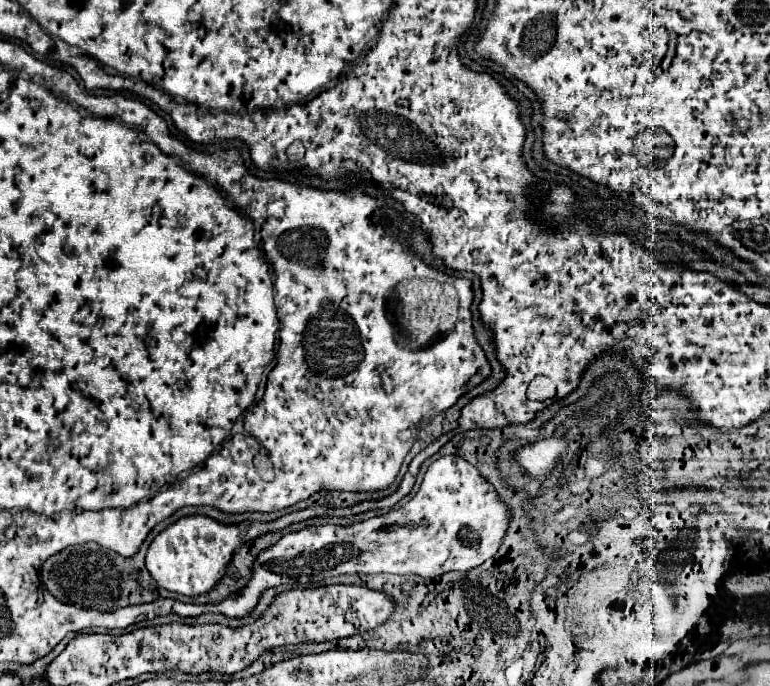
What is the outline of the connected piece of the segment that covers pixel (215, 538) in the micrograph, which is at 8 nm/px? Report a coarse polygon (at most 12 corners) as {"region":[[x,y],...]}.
{"region":[[191,514],[147,550],[165,590],[199,596],[225,574],[243,524]]}

